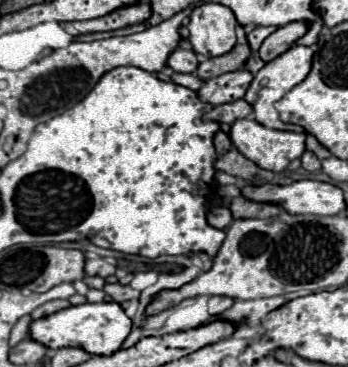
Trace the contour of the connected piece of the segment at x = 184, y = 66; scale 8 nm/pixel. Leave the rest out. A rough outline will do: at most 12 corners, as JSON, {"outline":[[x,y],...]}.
{"outline":[[177,49],[167,65],[177,73],[193,73],[199,61],[193,51]]}

